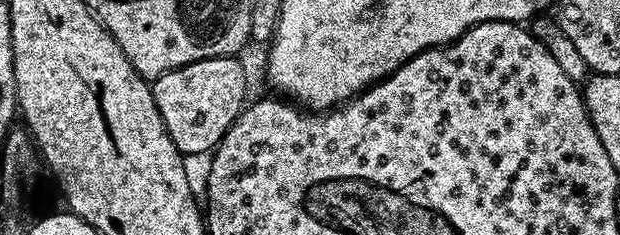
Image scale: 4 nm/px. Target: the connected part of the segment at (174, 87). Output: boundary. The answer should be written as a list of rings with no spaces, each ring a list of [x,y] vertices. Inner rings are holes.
[[[234,56],[196,60],[153,79],[156,108],[172,144],[176,144],[183,156],[209,155],[242,113],[247,101],[246,70],[238,60]]]

